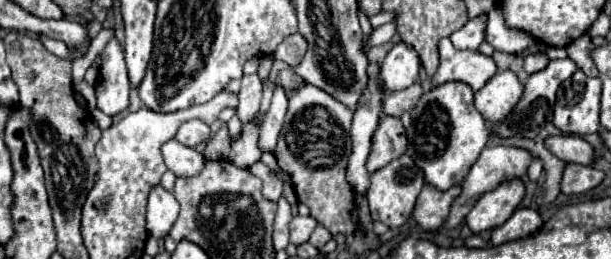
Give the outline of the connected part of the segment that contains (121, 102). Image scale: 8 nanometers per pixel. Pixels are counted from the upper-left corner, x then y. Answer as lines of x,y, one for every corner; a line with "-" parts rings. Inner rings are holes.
111,39
101,53
101,69
95,83
97,107
107,115
119,115
129,107
129,75
123,49
117,39

